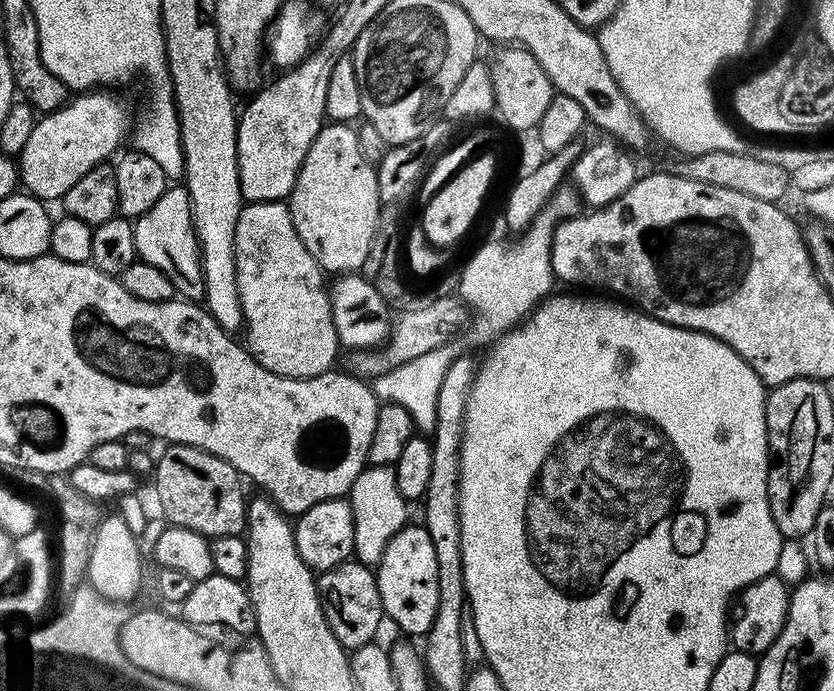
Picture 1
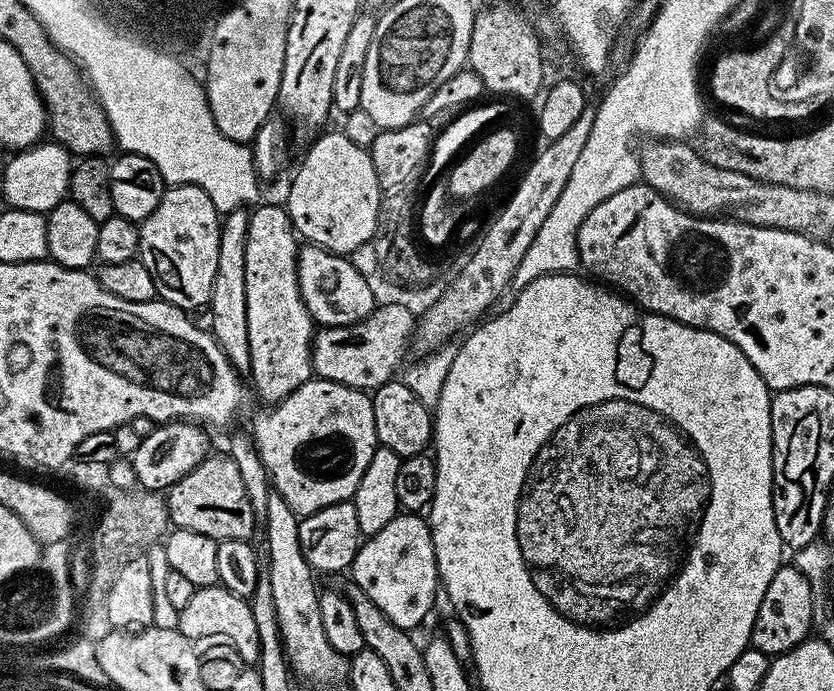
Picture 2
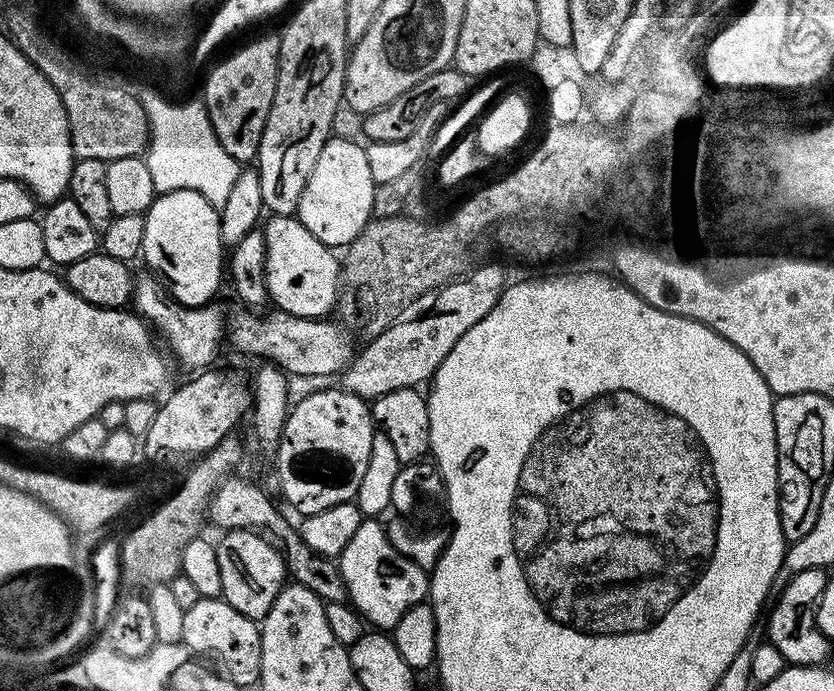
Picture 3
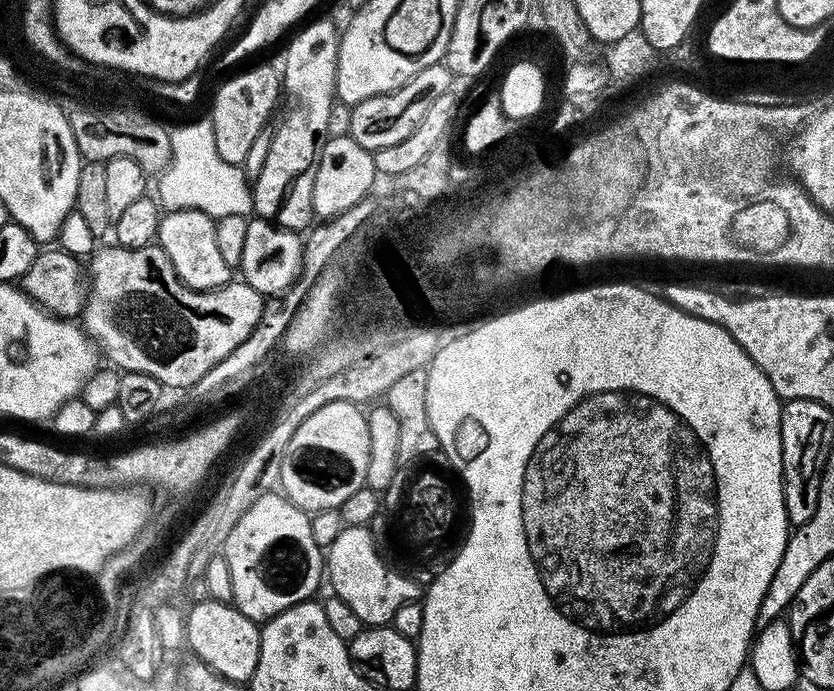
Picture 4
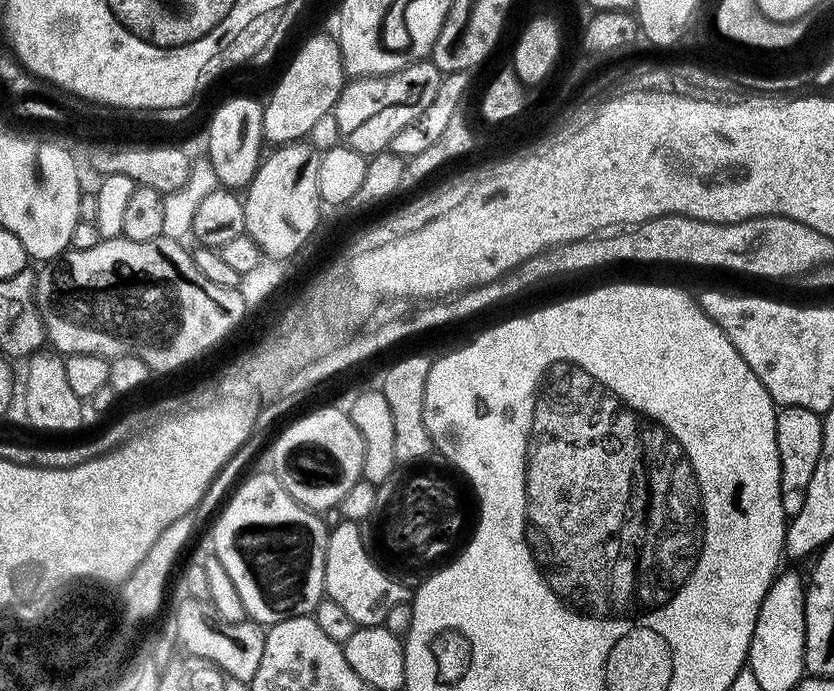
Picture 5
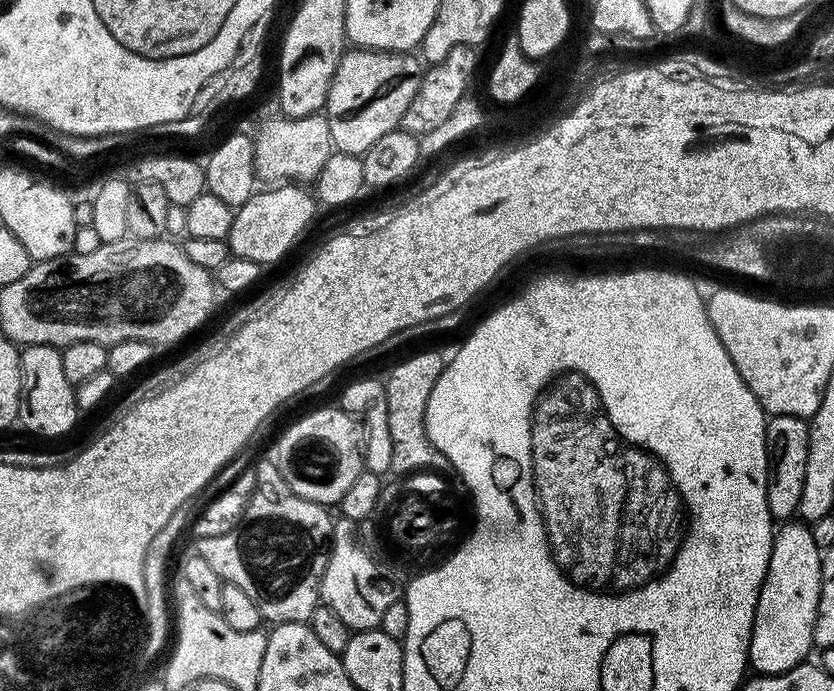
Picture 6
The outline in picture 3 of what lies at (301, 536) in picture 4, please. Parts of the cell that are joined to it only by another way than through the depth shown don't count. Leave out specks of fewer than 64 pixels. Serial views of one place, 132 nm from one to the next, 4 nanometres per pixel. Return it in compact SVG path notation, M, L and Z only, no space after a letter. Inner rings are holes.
M237 528L223 533L216 544L218 571L222 574L220 596L238 614L260 622L272 609L278 594L286 587L284 555L267 536L246 528ZM285 576L285 580L284 580Z

